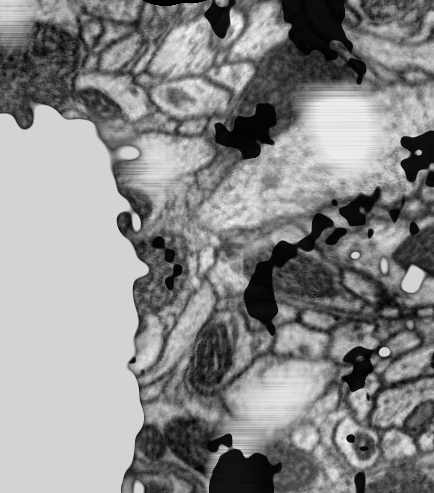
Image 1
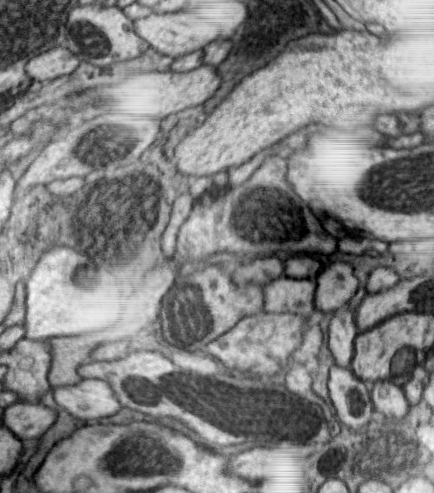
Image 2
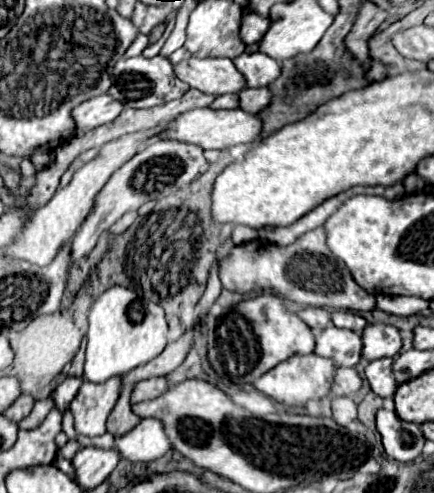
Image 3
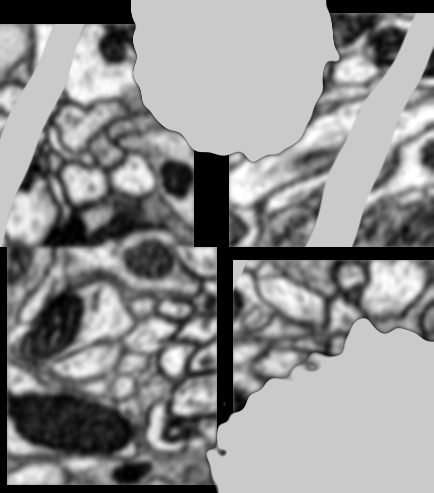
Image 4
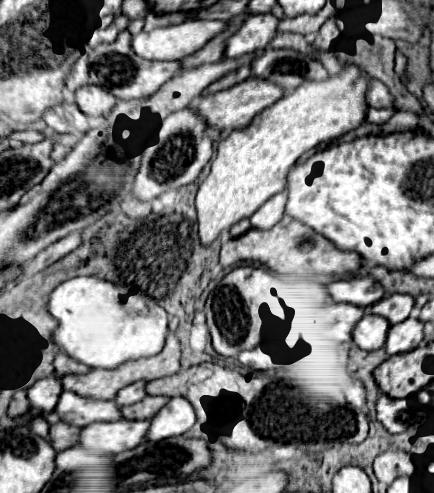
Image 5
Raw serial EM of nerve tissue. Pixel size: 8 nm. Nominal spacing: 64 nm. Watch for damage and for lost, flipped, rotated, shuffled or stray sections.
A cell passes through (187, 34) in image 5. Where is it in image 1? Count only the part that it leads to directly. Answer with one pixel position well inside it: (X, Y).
(188, 98)

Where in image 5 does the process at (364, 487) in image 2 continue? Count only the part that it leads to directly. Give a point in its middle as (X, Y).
(387, 467)

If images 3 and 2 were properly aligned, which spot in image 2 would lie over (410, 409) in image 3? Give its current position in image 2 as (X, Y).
(364, 369)

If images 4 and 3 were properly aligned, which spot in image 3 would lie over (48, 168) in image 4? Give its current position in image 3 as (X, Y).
(67, 457)

